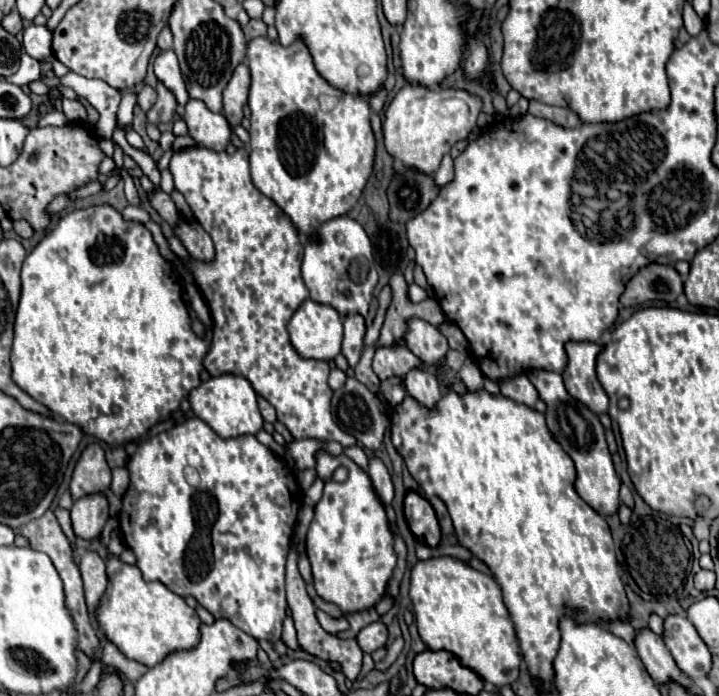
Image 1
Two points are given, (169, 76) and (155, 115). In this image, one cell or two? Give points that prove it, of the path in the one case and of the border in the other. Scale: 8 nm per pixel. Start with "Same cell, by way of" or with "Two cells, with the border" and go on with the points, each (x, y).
Two cells, with the border (159, 82), (161, 82), (167, 89), (169, 89), (171, 93), (173, 93), (178, 104)

